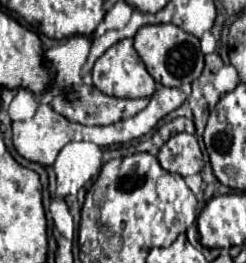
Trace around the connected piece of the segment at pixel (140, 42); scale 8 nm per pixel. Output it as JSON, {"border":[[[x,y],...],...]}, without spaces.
{"border":[[[173,23],[141,27],[135,35],[135,49],[137,49],[139,57],[143,59],[151,77],[159,85],[165,85],[165,87],[191,85],[191,81],[195,81],[201,75],[203,65],[205,65],[205,59],[203,59],[201,47],[199,47],[199,39]]]}

